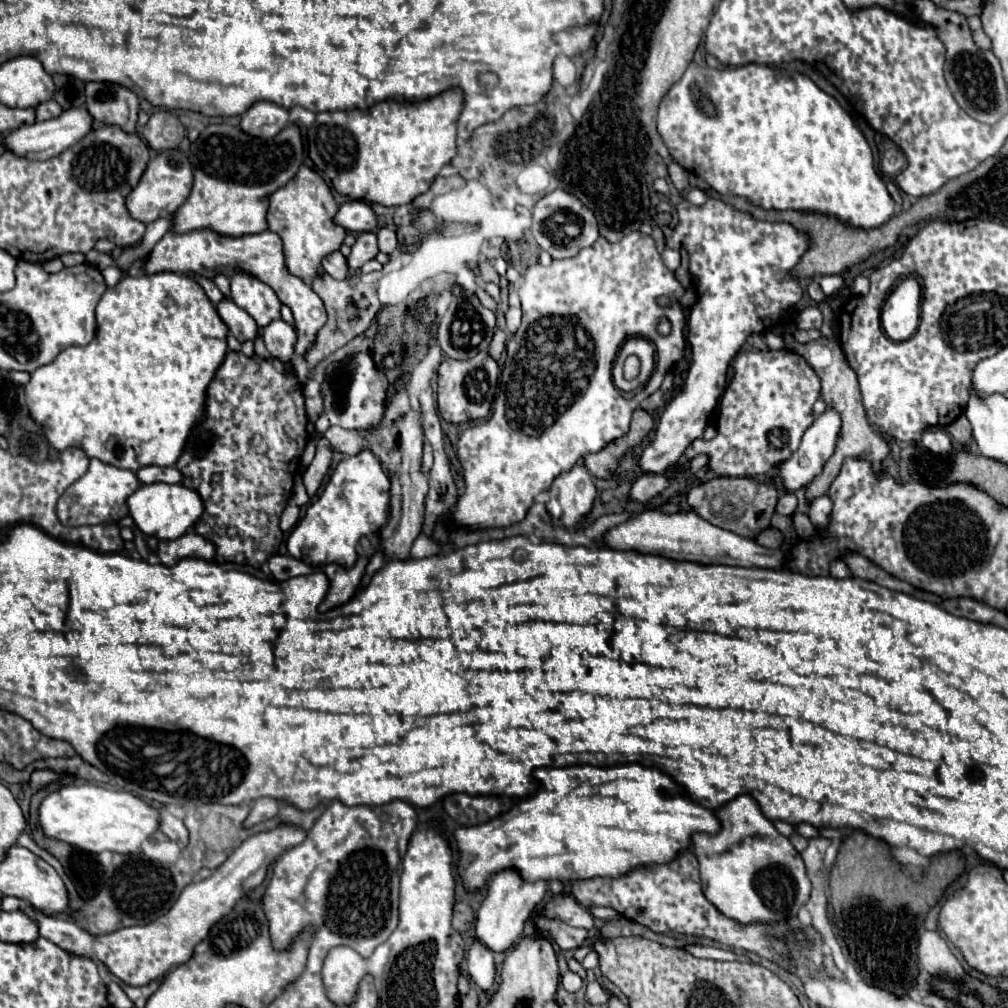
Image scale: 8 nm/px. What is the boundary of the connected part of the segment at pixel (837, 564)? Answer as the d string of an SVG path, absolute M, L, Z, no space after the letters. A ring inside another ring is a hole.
M834 558L834 560L830 562L830 574L832 574L834 578L848 578L848 576L852 576L850 570L848 570L848 566L846 566L842 560L838 560L838 558Z

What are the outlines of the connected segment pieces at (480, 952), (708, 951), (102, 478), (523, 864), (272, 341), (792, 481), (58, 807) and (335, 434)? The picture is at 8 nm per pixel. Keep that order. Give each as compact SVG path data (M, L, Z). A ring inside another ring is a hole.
M472 940L472 944L466 950L466 970L474 984L478 984L482 990L490 990L494 984L496 968L492 952L480 942Z
M686 944L682 946L682 950L690 952L696 958L708 958L708 960L744 960L750 962L746 956L734 954L732 950L726 948L718 948L718 946L698 946L698 944Z
M90 460L86 476L76 480L66 492L58 498L56 514L66 526L86 526L86 524L112 524L128 514L126 498L140 486L132 470L122 470L100 460Z
M574 764L574 766L564 766L564 768L538 768L534 772L536 780L540 782L540 788L536 790L536 794L524 798L522 802L518 802L510 812L486 822L486 824L478 824L478 826L470 826L470 828L458 828L454 832L458 848L460 848L460 862L458 862L458 872L466 884L466 888L470 892L474 892L476 888L482 888L486 884L486 880L496 874L498 870L504 868L514 868L520 872L520 876L528 882L536 882L536 880L578 880L578 878L594 878L594 876L604 876L604 878L618 878L622 874L626 874L628 870L636 868L636 866L648 866L648 864L660 864L660 862L670 862L676 858L676 854L682 848L690 848L690 834L694 832L708 832L714 834L720 828L720 822L716 820L712 810L702 808L700 804L688 800L686 796L680 794L680 788L676 786L676 782L662 774L656 768L646 768L640 764L622 764L622 766L590 766L590 764Z
M282 318L278 320L272 320L264 330L262 330L262 336L264 336L264 344L266 344L266 350L286 362L286 360L292 360L294 356L294 344L296 344L296 332L294 328L284 322Z
M828 408L820 418L814 420L814 424L804 432L802 436L802 442L800 442L800 448L788 458L784 460L780 466L778 466L778 474L776 474L776 480L778 484L788 490L788 492L794 492L802 486L808 486L810 480L814 480L814 476L818 476L818 472L822 472L822 464L826 464L826 460L834 454L834 444L836 444L836 438L838 438L838 432L840 432L840 416L836 410Z
M68 784L50 792L38 808L38 820L48 838L74 844L94 854L104 850L136 854L140 852L140 844L158 830L158 812L154 806L130 792L106 790L94 784Z
M402 376L398 386L398 394L390 402L390 406L384 412L384 418L380 420L378 426L370 430L358 430L350 432L344 428L328 428L324 436L330 440L332 448L346 454L358 452L362 446L372 448L380 460L384 460L384 466L390 472L392 478L392 488L390 488L390 506L392 514L388 524L380 532L380 548L384 552L384 560L408 560L410 558L410 548L416 540L416 536L422 530L422 520L424 520L424 498L428 494L428 476L420 470L420 458L422 458L422 428L418 422L418 414L410 408L408 404L408 394L406 394L406 384L408 378Z

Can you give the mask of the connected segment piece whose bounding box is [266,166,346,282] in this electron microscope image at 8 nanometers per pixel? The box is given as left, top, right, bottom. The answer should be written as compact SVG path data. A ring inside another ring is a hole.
M300 166L298 174L270 196L266 214L268 230L276 232L282 238L286 266L294 276L300 276L306 282L312 280L322 268L322 258L340 248L346 230L332 222L336 210L338 204L334 202L328 184L320 178L318 172L310 170L308 166Z

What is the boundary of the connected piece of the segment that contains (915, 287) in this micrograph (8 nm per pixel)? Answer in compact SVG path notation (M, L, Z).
M904 278L892 288L880 320L892 340L908 340L916 332L920 320L920 284L916 278Z

